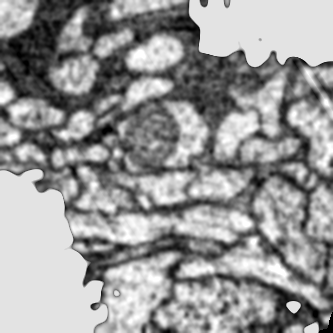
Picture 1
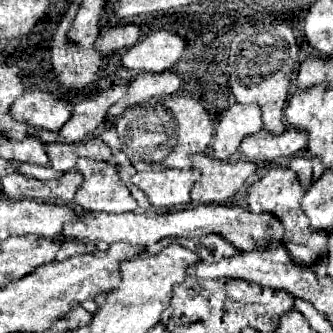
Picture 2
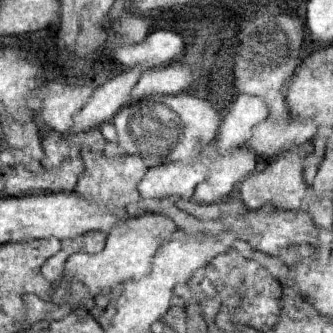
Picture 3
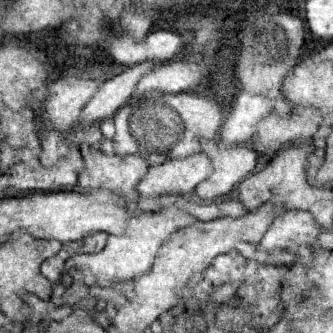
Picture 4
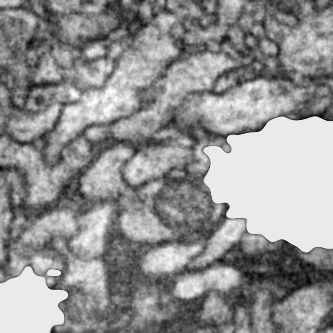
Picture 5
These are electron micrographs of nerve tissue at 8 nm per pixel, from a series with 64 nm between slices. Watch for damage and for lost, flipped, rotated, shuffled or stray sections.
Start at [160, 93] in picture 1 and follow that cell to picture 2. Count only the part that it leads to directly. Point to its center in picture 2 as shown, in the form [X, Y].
[145, 86]

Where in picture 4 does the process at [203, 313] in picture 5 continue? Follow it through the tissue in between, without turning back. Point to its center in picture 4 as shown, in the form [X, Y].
[138, 26]

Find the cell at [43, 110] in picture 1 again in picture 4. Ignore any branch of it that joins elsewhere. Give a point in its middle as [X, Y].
[65, 97]

